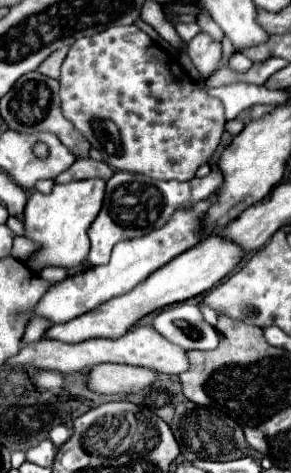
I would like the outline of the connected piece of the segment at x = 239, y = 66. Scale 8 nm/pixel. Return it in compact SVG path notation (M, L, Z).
M236 53L229 61L229 67L238 73L247 71L252 64L249 58L240 53Z

